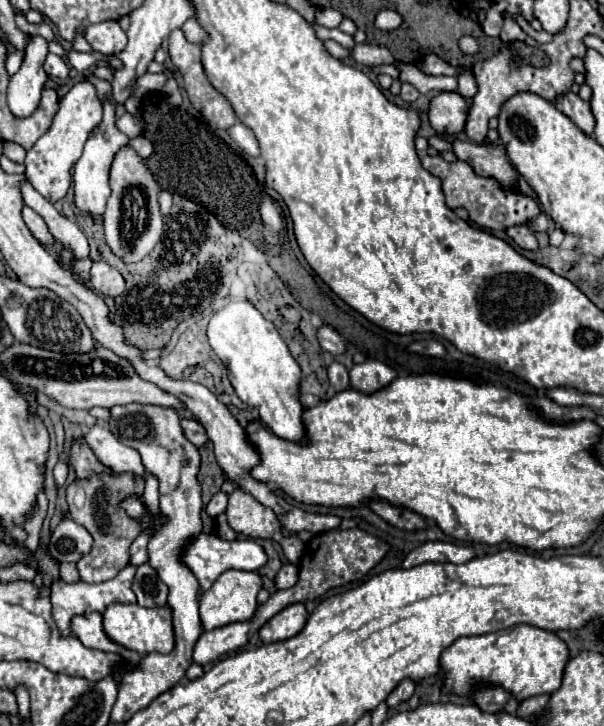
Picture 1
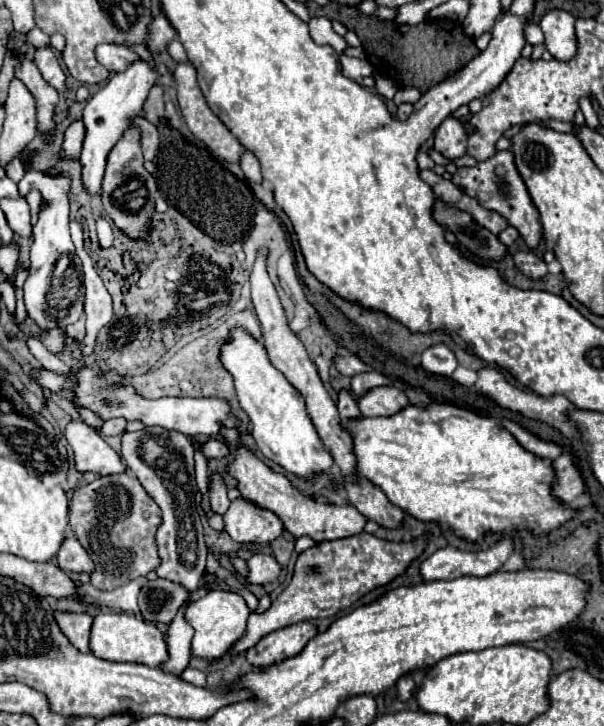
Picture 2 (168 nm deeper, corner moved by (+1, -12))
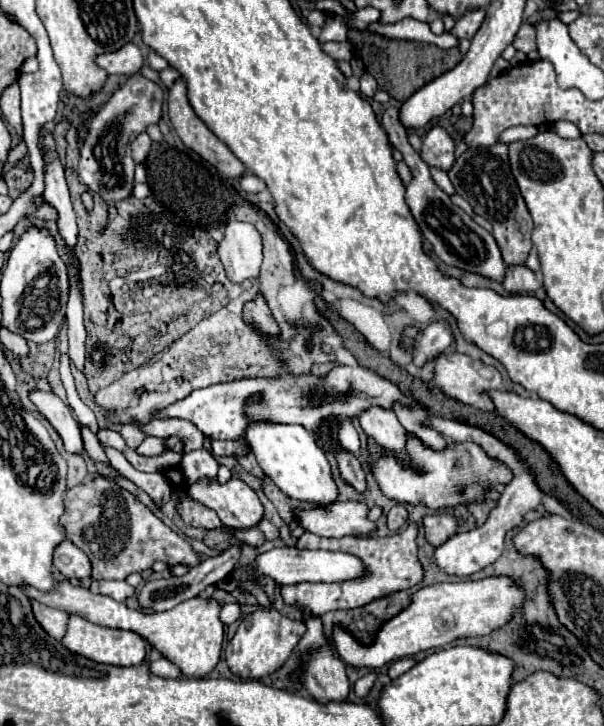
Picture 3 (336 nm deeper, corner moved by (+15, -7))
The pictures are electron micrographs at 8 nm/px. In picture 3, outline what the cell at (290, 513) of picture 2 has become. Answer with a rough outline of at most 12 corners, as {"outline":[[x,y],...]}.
{"outline":[[363,501],[299,511],[305,531],[321,537],[369,535],[377,523]]}

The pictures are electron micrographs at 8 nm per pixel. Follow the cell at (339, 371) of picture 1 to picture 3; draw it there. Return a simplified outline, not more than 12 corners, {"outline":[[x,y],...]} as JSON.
{"outline":[[349,421],[341,425],[337,439],[349,453],[361,447],[359,435]]}

